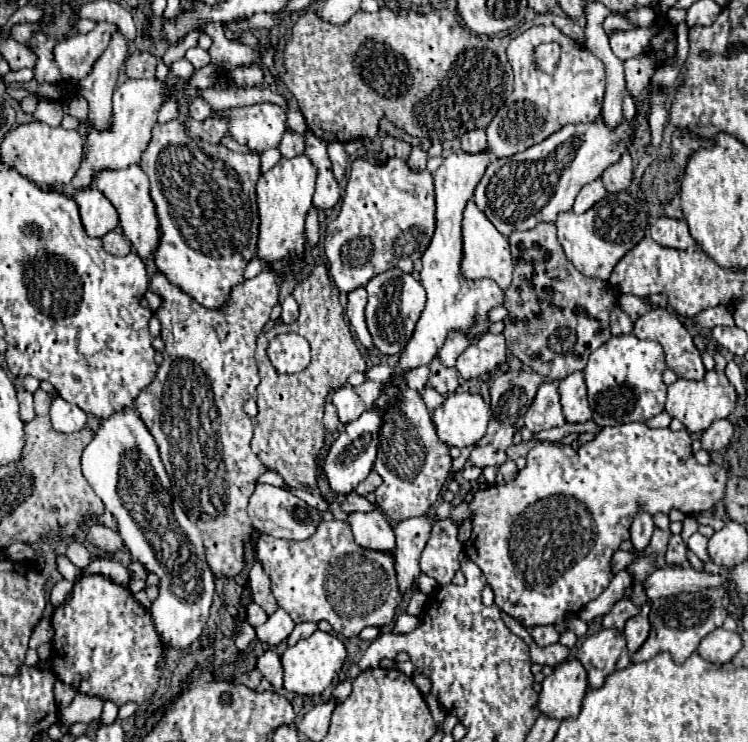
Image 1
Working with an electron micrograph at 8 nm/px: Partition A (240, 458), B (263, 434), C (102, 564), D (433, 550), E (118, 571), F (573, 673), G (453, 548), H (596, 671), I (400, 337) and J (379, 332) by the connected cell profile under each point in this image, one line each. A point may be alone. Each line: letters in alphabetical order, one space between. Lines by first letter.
A
B
C E
D G
F
H
I J

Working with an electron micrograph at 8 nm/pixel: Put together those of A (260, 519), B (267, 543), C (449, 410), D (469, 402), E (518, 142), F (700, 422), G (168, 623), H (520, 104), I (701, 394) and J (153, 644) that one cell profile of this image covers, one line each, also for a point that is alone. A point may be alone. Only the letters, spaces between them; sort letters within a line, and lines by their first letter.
A
B
C D
E H
F I
G
J

